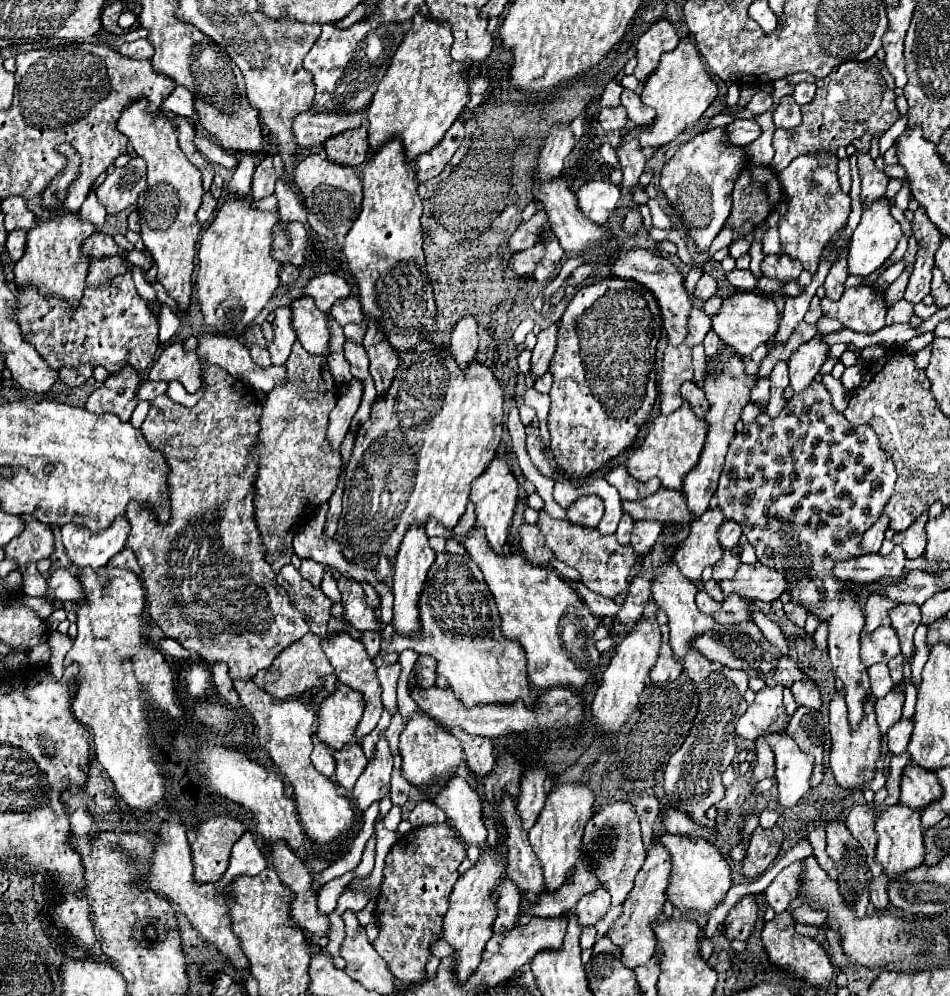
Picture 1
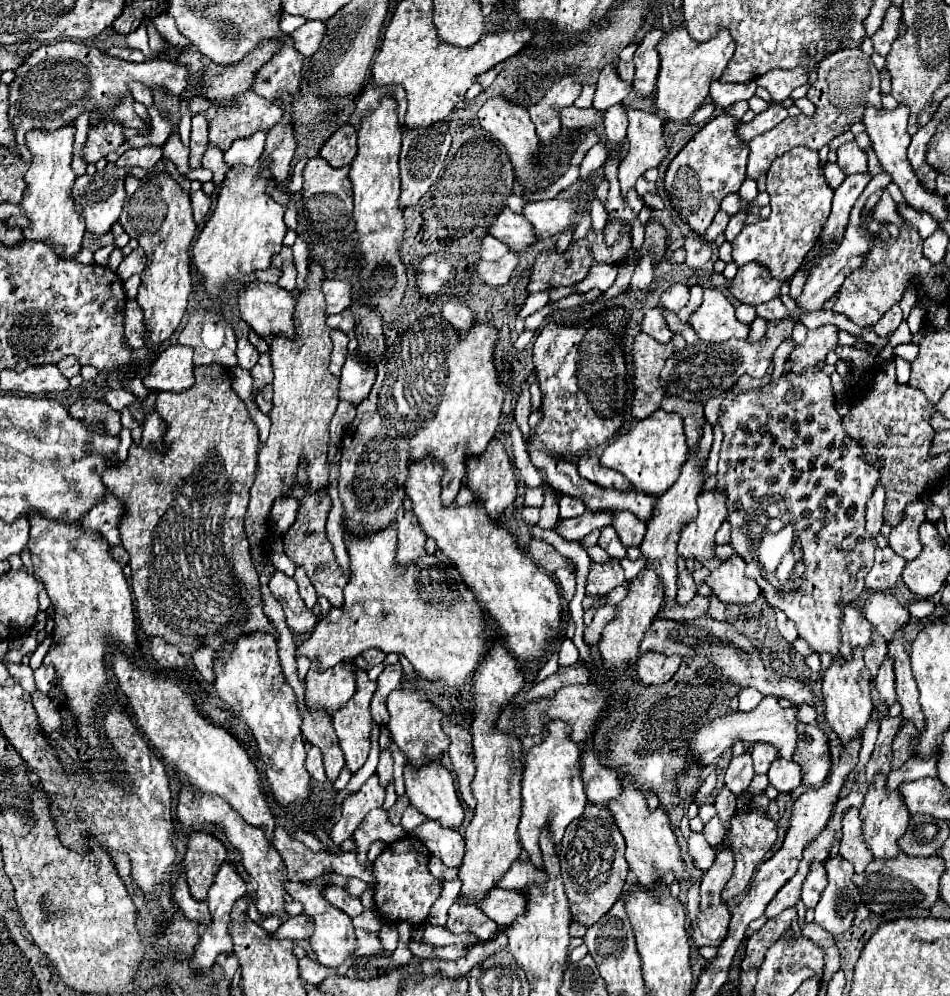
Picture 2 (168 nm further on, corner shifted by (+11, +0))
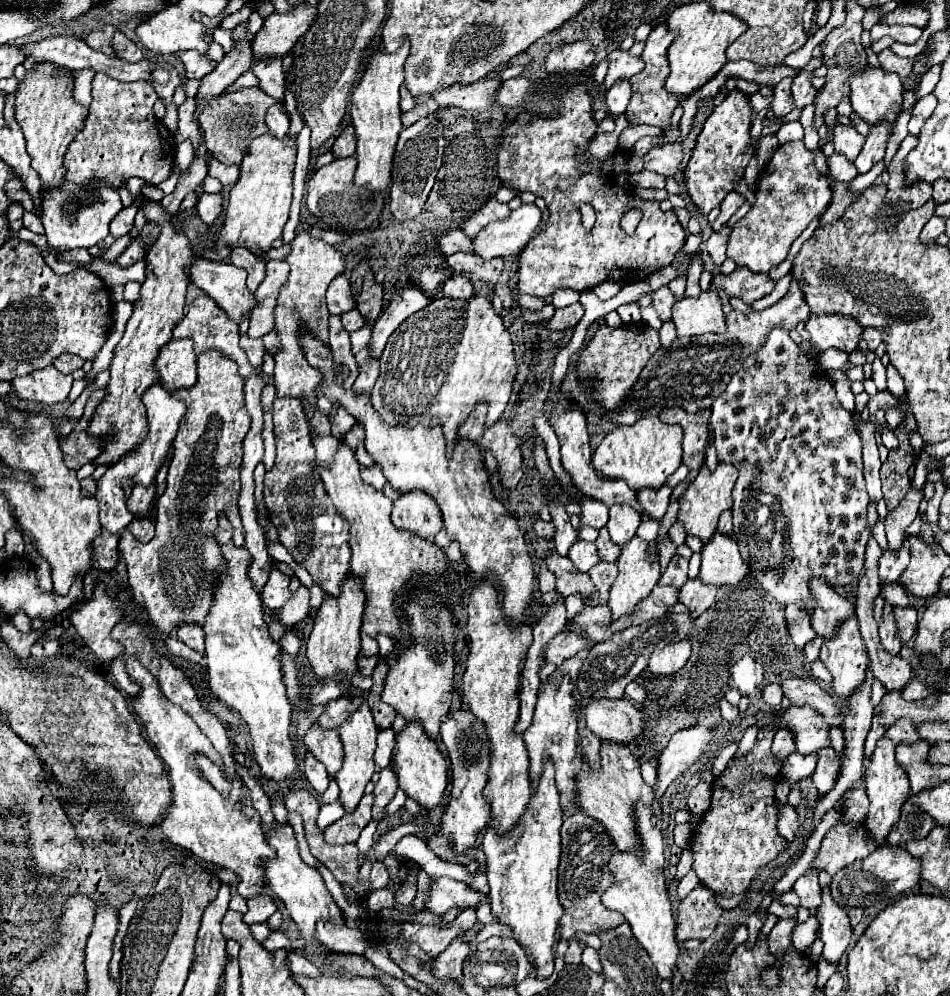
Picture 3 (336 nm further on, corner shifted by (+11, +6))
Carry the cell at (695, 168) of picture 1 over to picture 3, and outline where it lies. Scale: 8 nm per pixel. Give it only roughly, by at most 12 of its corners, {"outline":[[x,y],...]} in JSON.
{"outline":[[732,90],[704,122],[684,168],[702,214],[752,158],[748,98]]}

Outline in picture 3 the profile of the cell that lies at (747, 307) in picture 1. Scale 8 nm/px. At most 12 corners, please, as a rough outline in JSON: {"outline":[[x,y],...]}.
{"outline":[[716,290],[674,304],[678,336],[724,334]]}

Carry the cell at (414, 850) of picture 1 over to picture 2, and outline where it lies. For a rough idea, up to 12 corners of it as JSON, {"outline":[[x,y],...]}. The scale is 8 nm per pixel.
{"outline":[[406,836],[372,868],[384,924],[426,924],[440,894],[426,846]]}

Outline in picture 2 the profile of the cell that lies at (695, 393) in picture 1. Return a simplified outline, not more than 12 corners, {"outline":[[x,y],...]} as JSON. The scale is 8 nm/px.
{"outline":[[664,398],[660,408],[684,420],[688,452],[702,436],[702,404]]}

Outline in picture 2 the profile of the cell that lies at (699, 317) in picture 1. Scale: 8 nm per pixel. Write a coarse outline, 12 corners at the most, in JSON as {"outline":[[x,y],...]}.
{"outline":[[700,286],[690,288],[688,304],[678,312],[682,322],[702,304]]}

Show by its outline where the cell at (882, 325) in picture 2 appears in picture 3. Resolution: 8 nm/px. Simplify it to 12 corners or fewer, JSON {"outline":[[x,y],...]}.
{"outline":[[864,328],[868,348],[876,350],[884,340],[878,328]]}

